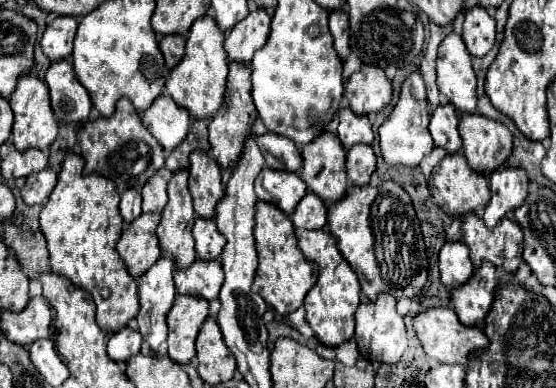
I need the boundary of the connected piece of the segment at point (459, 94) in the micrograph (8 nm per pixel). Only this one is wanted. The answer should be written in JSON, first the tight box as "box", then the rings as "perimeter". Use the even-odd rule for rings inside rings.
{"box":[437,33,477,113],"perimeter":[[[449,33],[441,41],[437,55],[437,85],[459,113],[475,113],[477,77],[471,67],[471,55],[457,33]]]}

